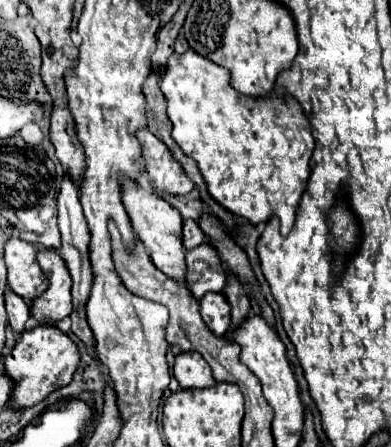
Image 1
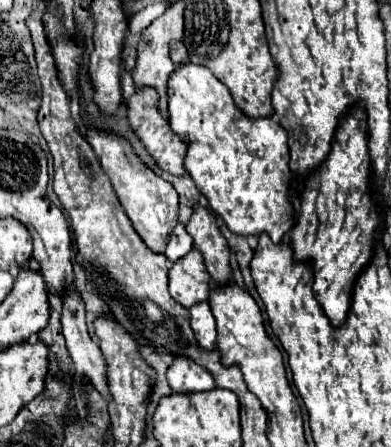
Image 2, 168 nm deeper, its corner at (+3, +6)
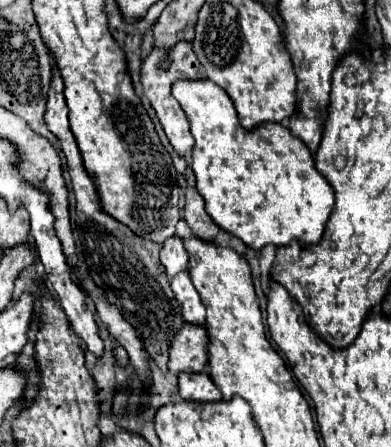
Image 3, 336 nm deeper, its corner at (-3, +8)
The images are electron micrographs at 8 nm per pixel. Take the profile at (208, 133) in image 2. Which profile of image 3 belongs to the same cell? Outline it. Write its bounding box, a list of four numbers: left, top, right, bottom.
[172,80,334,250]

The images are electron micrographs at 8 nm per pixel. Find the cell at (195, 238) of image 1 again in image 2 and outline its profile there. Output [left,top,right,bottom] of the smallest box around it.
[166,222,192,262]

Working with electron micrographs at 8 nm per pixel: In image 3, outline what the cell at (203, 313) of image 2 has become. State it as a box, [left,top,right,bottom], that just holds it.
[168,324,208,376]

